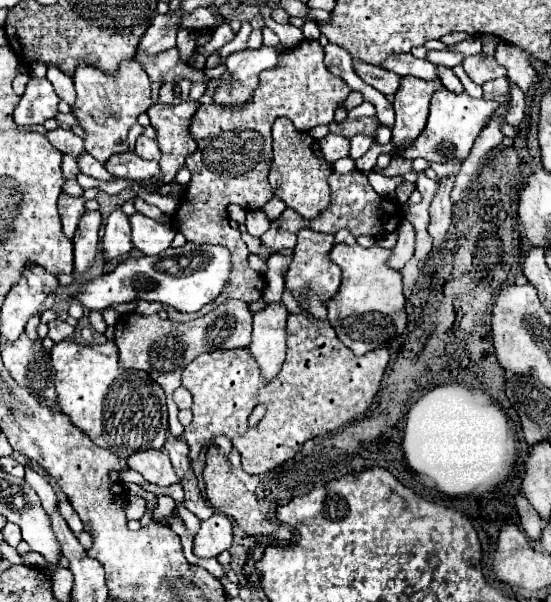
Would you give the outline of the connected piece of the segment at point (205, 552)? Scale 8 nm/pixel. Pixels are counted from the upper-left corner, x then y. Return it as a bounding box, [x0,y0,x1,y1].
[194,512,232,558]

